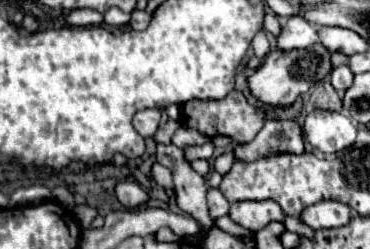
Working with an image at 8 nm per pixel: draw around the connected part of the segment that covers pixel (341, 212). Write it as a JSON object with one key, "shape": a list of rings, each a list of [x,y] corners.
{"shape":[[[320,200],[300,212],[300,220],[310,228],[338,228],[348,224],[350,208],[336,200]]]}

